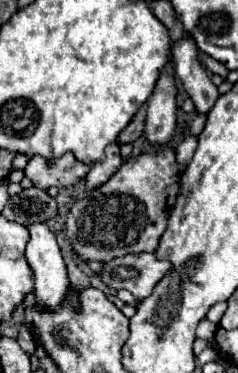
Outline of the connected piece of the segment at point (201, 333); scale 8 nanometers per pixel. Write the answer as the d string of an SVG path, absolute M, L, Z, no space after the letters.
M204 318L204 320L198 324L198 328L196 328L196 336L198 336L198 338L208 340L208 338L212 338L212 336L214 336L216 328L218 328L218 324L214 324L214 322L210 322L210 320L206 320L206 318Z

